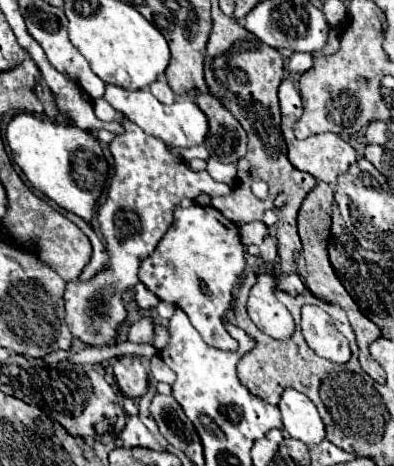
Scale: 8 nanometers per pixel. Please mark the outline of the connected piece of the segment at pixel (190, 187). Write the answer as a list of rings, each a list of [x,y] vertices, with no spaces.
[[[121,120],[121,126],[125,132],[117,134],[109,142],[115,174],[111,178],[105,202],[97,212],[99,230],[107,242],[105,246],[109,252],[109,270],[101,272],[89,282],[67,282],[63,294],[67,312],[65,322],[71,328],[71,334],[89,346],[115,344],[117,328],[127,316],[121,294],[139,284],[139,262],[155,250],[173,223],[175,206],[183,198],[195,200],[199,194],[225,196],[231,192],[227,184],[215,182],[207,170],[195,172],[187,168],[187,164],[175,156],[163,140],[145,134],[137,124]]]

